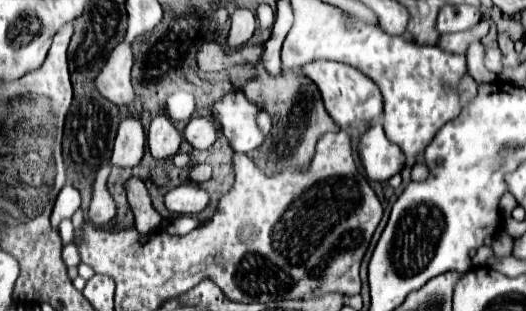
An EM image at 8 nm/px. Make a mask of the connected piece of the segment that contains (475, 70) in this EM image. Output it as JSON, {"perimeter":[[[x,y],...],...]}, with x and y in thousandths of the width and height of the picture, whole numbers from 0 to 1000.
{"perimeter":[[[899,138],[888,158],[888,215],[892,215],[895,248],[907,267],[933,267],[933,260],[945,254],[941,235],[933,235],[933,228],[922,222],[922,203],[918,203],[918,145],[914,138]]]}

